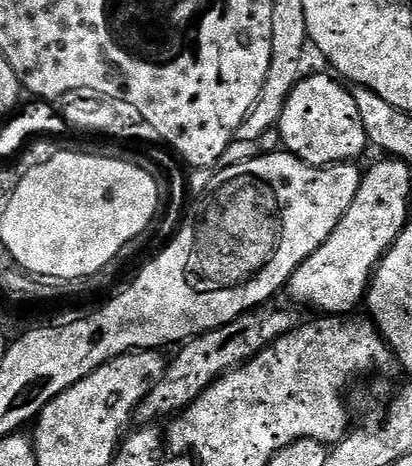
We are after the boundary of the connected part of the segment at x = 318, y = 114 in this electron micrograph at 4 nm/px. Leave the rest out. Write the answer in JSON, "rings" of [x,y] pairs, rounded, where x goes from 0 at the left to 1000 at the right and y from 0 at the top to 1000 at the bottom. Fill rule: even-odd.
{"rings":[[[743,161],[709,182],[682,232],[682,251],[667,258],[689,324],[767,361],[864,345],[864,335],[881,333],[896,309],[854,195],[825,170],[799,163]]]}

